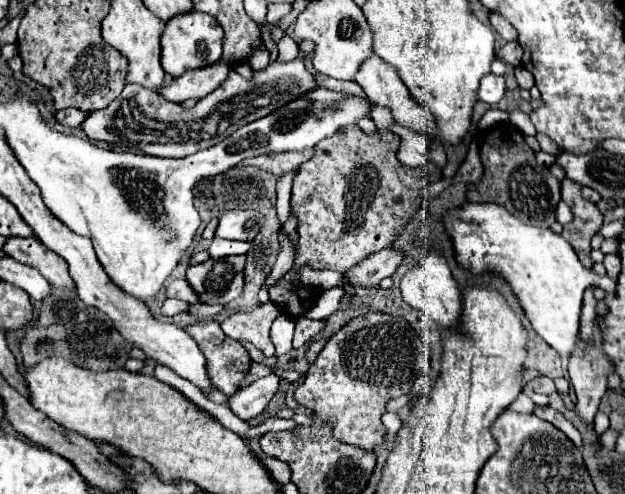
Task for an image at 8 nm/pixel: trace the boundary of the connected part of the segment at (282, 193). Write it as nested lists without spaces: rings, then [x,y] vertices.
[[[297,169],[293,173],[287,173],[285,177],[281,177],[277,181],[277,219],[279,219],[279,225],[285,225],[287,219],[289,219],[289,201],[291,201],[291,179],[293,175],[297,173]]]

